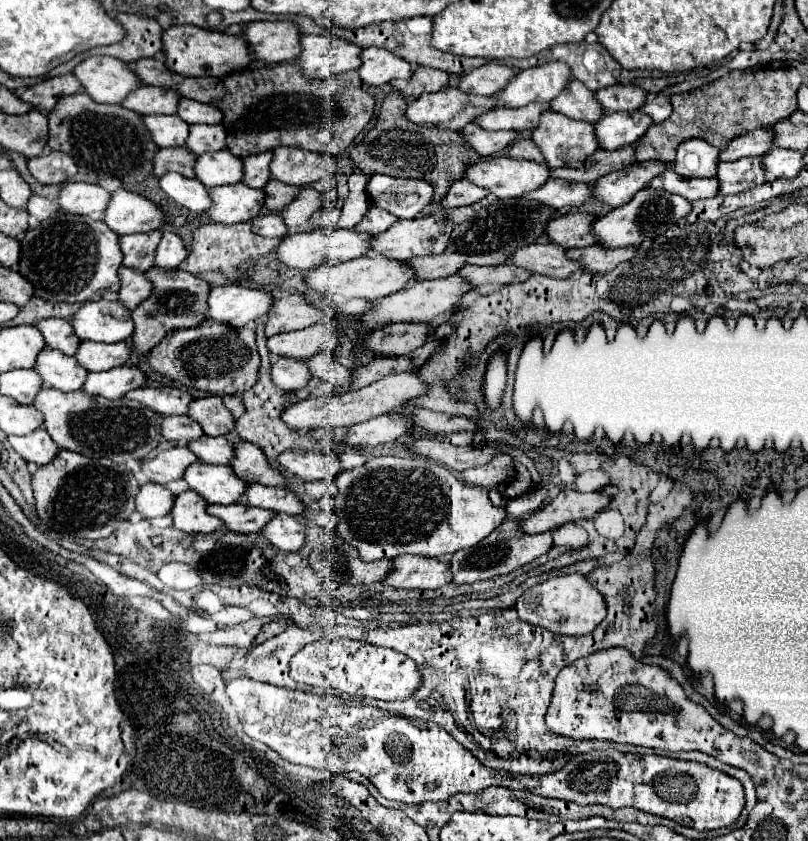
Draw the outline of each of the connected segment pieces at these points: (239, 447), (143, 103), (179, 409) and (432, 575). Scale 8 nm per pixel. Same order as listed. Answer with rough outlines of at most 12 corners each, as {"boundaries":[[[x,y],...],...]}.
{"boundaries":[[[234,444],[230,468],[244,482],[284,486],[262,450]],[[138,86],[120,106],[136,114],[176,114],[174,90]],[[136,388],[124,398],[166,414],[186,414],[194,400],[178,388]],[[404,554],[392,560],[386,586],[438,590],[448,562]]]}

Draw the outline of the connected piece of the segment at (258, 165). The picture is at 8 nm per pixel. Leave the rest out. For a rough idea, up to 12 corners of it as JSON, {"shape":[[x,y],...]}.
{"shape":[[272,152],[244,160],[242,184],[262,188],[270,178]]}

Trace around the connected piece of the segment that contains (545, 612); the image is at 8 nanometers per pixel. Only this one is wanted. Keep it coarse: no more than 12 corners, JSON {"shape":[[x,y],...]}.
{"shape":[[586,576],[548,578],[514,604],[518,618],[586,636],[606,618]]}

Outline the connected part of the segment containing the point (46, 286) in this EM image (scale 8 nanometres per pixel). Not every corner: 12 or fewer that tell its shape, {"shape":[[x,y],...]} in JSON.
{"shape":[[88,216],[24,232],[18,272],[48,302],[120,288],[118,234]]}

